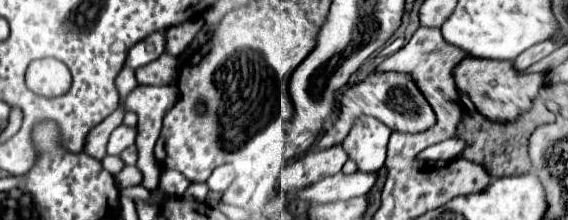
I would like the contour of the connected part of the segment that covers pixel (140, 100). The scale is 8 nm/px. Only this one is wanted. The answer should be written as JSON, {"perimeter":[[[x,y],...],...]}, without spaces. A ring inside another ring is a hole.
{"perimeter":[[[139,85],[135,90],[131,90],[123,100],[121,100],[121,108],[125,112],[133,112],[137,114],[139,122],[137,122],[137,168],[141,170],[143,174],[143,182],[141,186],[147,188],[147,190],[157,190],[159,186],[159,164],[153,156],[153,146],[159,138],[159,130],[161,130],[161,120],[163,120],[163,114],[177,102],[179,98],[179,90],[177,86],[150,86]]]}

